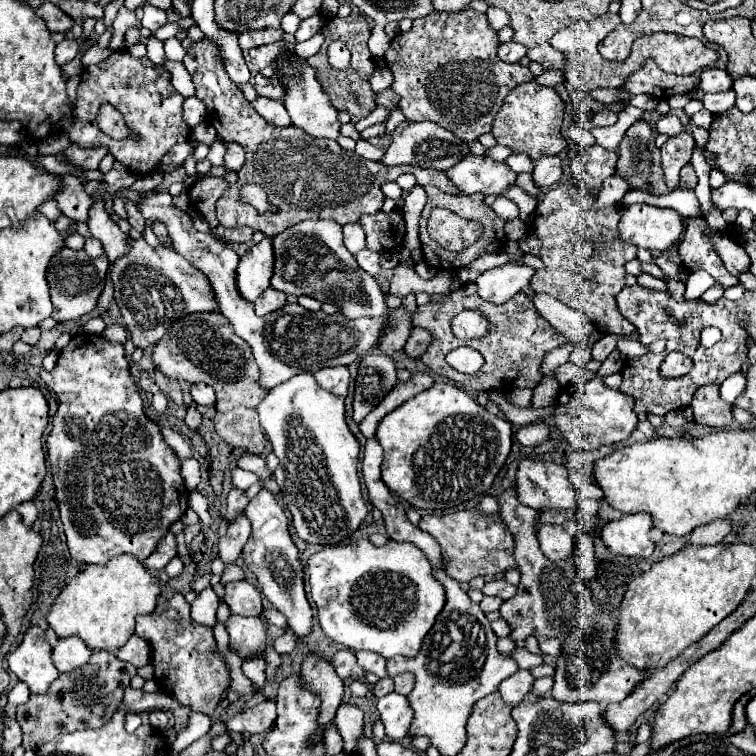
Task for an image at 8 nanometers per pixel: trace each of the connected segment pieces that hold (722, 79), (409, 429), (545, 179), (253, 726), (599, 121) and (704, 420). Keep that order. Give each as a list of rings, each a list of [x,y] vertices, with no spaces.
[[[706,68],[700,76],[698,88],[704,92],[726,92],[732,90],[732,78],[722,68]]]
[[[436,382],[432,388],[416,394],[400,408],[386,414],[376,428],[376,440],[384,448],[382,482],[394,494],[422,510],[450,510],[470,502],[492,486],[512,446],[512,424],[488,412],[468,392],[452,384]]]
[[[542,156],[534,162],[532,176],[540,188],[550,188],[562,176],[562,160],[558,156]]]
[[[266,700],[262,704],[258,704],[256,708],[238,714],[236,718],[228,720],[228,728],[240,734],[260,734],[260,732],[268,732],[272,728],[272,722],[276,720],[276,702],[274,700]]]
[[[604,108],[604,110],[600,110],[598,114],[594,114],[592,124],[600,128],[600,126],[612,126],[612,124],[616,124],[616,120],[618,120],[616,114],[614,114],[612,110],[606,110],[606,108]]]
[[[708,384],[696,390],[692,398],[692,410],[694,410],[694,422],[704,426],[728,428],[734,422],[730,406],[720,398],[716,384]]]

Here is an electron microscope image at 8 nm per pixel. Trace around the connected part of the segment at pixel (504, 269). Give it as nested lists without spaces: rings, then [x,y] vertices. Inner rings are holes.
[[[508,262],[498,268],[486,270],[484,274],[478,276],[476,286],[478,294],[482,300],[494,302],[494,304],[504,304],[510,300],[514,294],[518,294],[522,288],[530,284],[530,278],[534,276],[534,268]]]

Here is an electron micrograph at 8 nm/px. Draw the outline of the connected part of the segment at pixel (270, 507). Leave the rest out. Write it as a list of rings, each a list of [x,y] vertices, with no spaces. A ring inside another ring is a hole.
[[[260,490],[250,504],[246,506],[246,516],[252,522],[252,534],[242,550],[242,558],[246,566],[256,574],[262,594],[276,606],[284,616],[288,626],[294,630],[298,638],[306,638],[312,632],[312,608],[308,604],[302,580],[302,564],[298,558],[298,548],[294,546],[288,532],[288,518],[276,498],[268,490]]]

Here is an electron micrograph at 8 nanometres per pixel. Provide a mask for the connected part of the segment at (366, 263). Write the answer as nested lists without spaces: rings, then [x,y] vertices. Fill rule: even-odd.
[[[364,248],[364,250],[356,256],[356,260],[358,260],[358,266],[360,266],[362,270],[366,270],[370,276],[374,276],[374,278],[380,276],[382,266],[380,266],[380,254],[378,254],[378,252],[372,252],[372,250]]]

